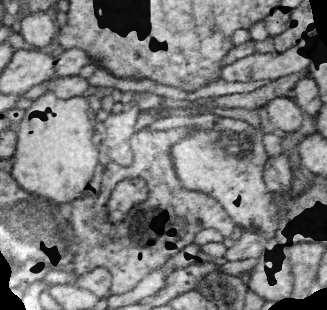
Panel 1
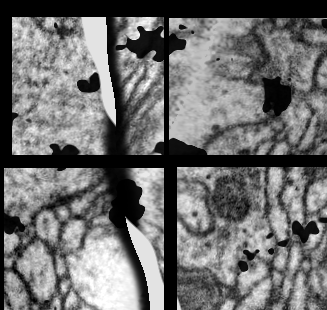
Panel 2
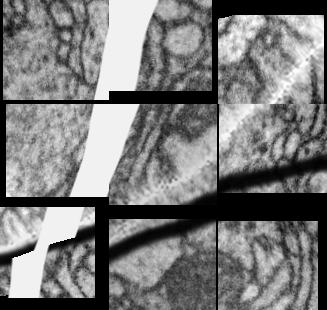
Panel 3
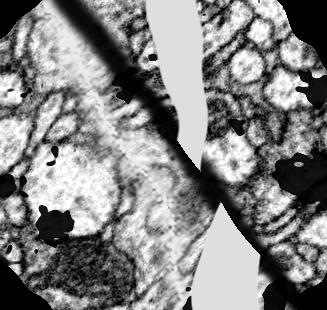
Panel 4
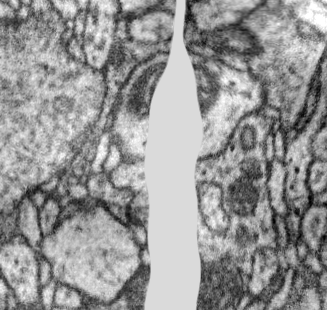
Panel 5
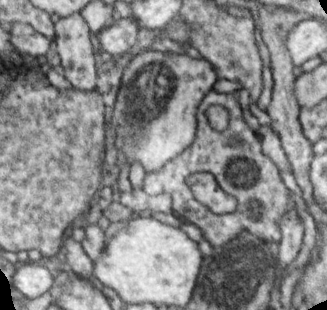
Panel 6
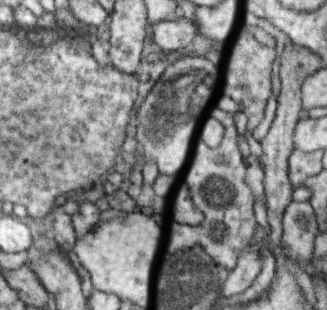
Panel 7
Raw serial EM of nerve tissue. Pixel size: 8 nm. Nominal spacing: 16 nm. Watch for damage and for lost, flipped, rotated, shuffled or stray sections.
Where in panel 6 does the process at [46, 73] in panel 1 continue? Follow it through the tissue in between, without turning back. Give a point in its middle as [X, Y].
[84, 302]

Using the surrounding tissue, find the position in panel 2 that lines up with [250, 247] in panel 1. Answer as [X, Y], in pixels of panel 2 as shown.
[299, 117]

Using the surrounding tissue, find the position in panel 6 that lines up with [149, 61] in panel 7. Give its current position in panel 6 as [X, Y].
[105, 70]

